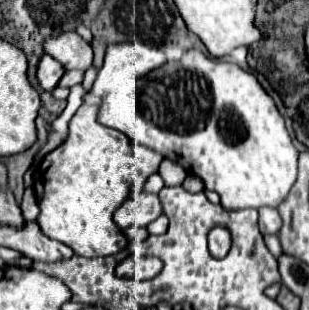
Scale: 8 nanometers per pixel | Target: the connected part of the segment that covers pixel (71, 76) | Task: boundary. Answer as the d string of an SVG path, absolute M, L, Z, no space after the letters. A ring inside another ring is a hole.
M66 71L64 77L60 79L60 87L74 87L74 85L80 85L84 79L84 73L78 73L78 71Z

